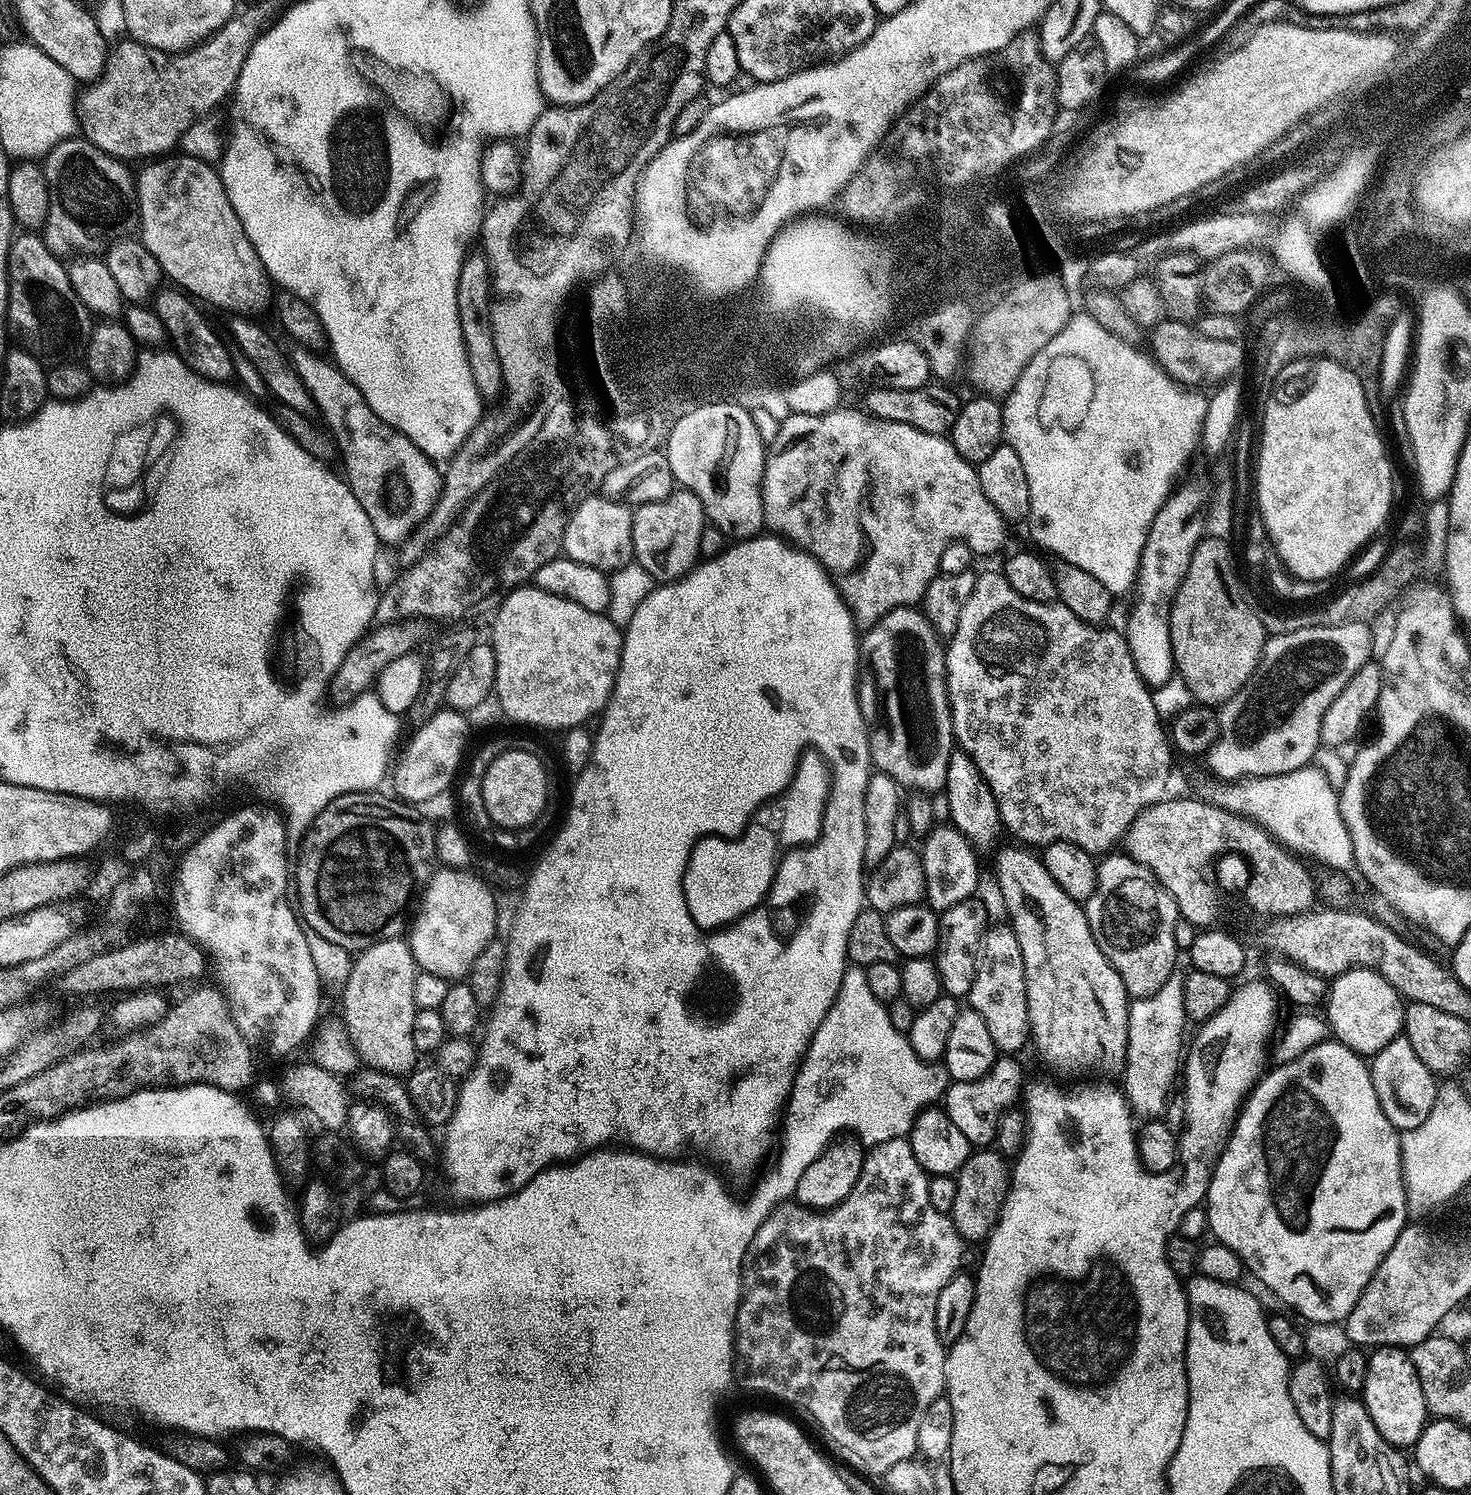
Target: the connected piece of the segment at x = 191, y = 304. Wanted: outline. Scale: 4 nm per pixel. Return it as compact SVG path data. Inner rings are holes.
M167 287L156 288L150 300L150 307L162 320L167 343L172 343L169 344L171 351L180 356L182 362L186 362L186 366L193 368L202 378L221 382L231 381L235 370L234 352L226 343L225 337L223 335L220 337L212 329L211 322L200 313L201 305L193 297L179 287ZM223 339L226 345L224 345Z

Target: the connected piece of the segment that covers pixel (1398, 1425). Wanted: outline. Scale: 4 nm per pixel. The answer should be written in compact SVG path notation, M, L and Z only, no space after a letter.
M1377 1348L1368 1356L1362 1403L1378 1426L1378 1434L1401 1450L1415 1446L1430 1416L1412 1357L1402 1348Z

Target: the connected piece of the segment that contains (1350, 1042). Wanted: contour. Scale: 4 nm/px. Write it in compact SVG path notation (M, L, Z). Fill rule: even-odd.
M1351 968L1335 977L1326 988L1326 1019L1331 1035L1350 1050L1371 1058L1376 1052L1404 1031L1404 997L1369 968Z

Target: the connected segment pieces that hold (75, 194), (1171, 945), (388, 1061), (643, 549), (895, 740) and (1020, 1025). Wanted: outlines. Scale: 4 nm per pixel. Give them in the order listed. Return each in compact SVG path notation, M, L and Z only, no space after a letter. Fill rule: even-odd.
M69 138L54 145L43 157L42 167L50 194L49 212L42 227L42 235L50 251L65 254L71 248L78 248L76 250L82 254L100 254L113 240L129 235L137 227L136 182L133 173L128 173L129 165L125 161L107 156L86 139Z
M1105 855L1099 861L1096 889L1086 902L1090 930L1094 934L1094 942L1098 942L1098 950L1102 950L1110 966L1118 970L1118 978L1122 978L1129 997L1149 996L1154 990L1158 990L1158 986L1162 986L1162 982L1177 967L1178 949L1174 942L1174 926L1181 919L1181 914L1176 909L1174 898L1160 885L1149 868L1139 864L1133 856L1116 855Z
M404 938L378 942L363 949L351 961L348 977L342 984L343 1027L361 1061L377 1072L404 1074L417 1063L418 1053L412 1037L414 1018L418 1011L414 1000L417 975L416 958Z
M674 490L665 500L639 505L632 514L632 554L635 563L643 566L652 575L653 581L679 580L681 576L691 572L701 559L699 538L702 536L705 525L704 507L702 502L698 502L698 498L693 492Z
M909 606L907 608L895 608L890 610L883 618L867 629L860 640L860 671L858 673L858 691L860 693L860 709L868 722L868 741L870 742L870 754L872 763L877 769L890 778L894 778L896 783L904 790L917 790L933 794L943 789L946 782L946 766L950 766L950 754L954 751L954 737L952 734L952 711L948 701L948 678L946 676L946 644L941 636L934 630L931 622L925 618L923 611L919 607Z
M1004 922L995 928L989 926L984 930L984 939L980 941L980 960L976 964L974 986L970 986L966 997L967 1007L986 1022L986 1030L990 1030L990 1038L994 1038L994 1046L1000 1054L1020 1054L1030 1040L1028 1030L1028 1007L1026 1006L1026 970L1022 966L1022 946L1018 946L1018 938L1014 930Z

